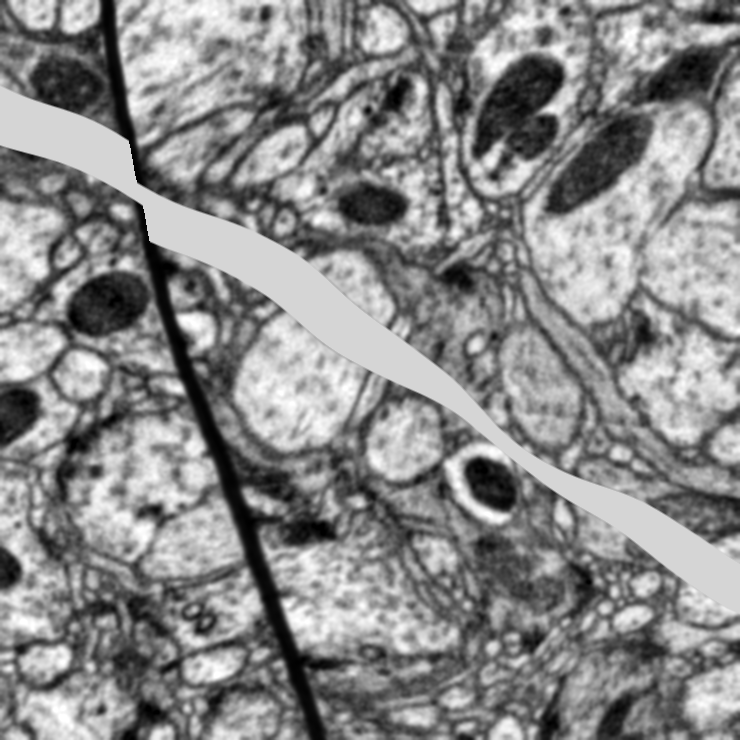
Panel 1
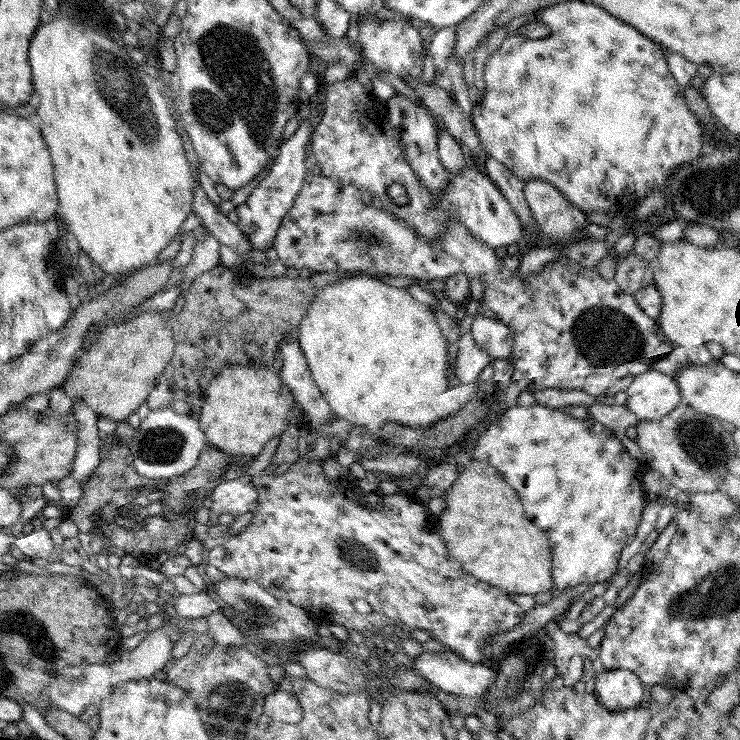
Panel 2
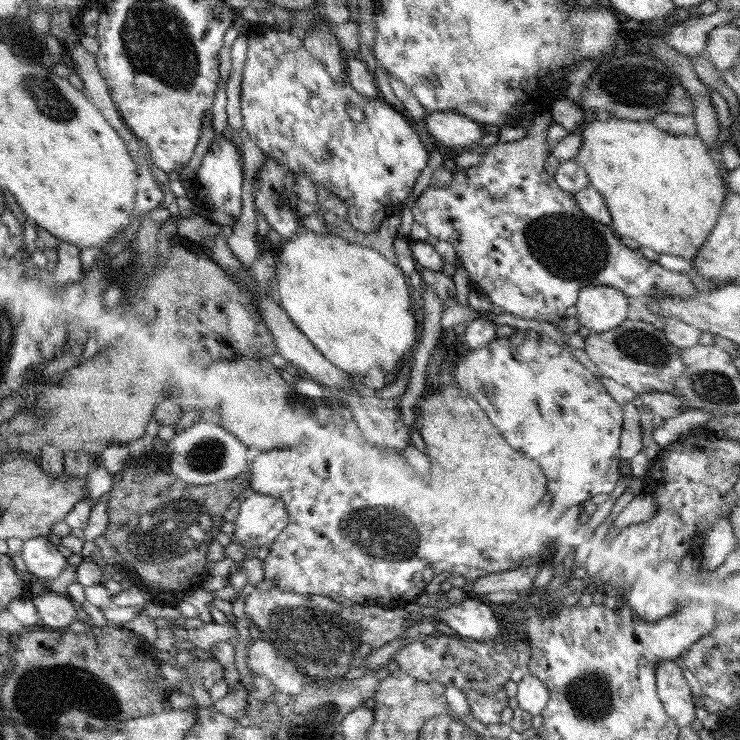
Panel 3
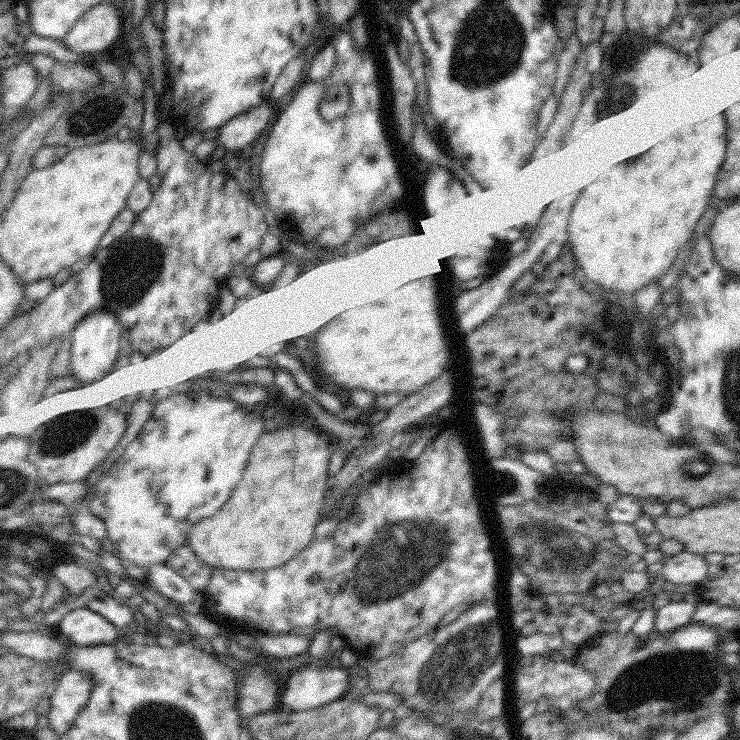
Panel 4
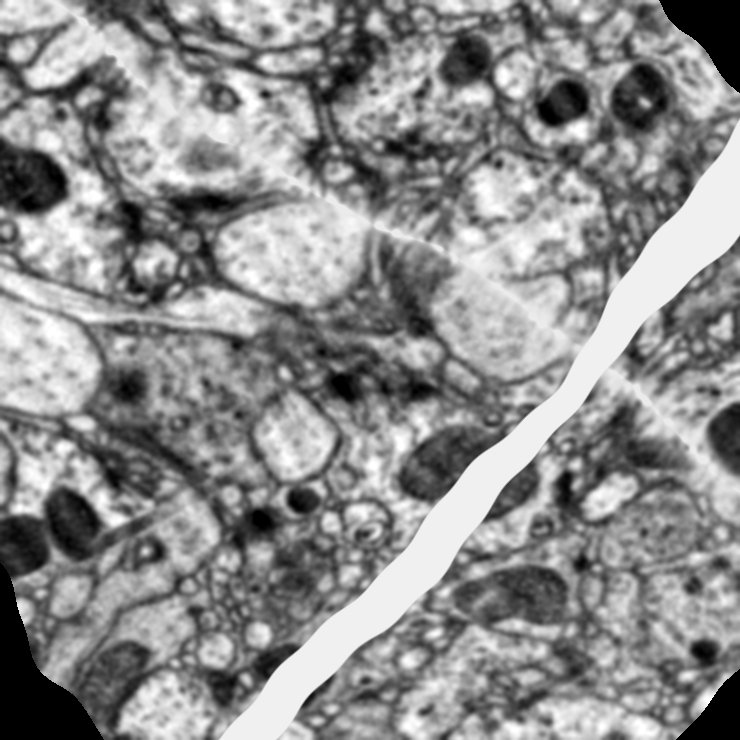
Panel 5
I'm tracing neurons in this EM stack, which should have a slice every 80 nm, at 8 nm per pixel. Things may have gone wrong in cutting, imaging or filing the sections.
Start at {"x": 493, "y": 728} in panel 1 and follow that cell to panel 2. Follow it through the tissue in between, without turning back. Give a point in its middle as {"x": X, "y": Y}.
{"x": 78, "y": 688}

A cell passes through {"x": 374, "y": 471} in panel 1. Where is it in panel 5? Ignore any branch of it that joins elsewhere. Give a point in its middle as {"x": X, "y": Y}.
{"x": 297, "y": 439}

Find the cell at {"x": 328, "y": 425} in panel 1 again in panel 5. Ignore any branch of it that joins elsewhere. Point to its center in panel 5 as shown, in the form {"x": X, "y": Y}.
{"x": 294, "y": 253}

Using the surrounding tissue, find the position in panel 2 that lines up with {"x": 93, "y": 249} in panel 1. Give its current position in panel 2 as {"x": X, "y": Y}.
{"x": 633, "y": 290}

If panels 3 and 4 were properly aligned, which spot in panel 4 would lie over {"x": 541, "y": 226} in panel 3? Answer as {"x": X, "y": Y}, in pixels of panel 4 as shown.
{"x": 154, "y": 247}

